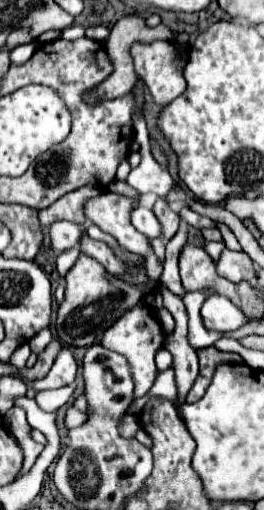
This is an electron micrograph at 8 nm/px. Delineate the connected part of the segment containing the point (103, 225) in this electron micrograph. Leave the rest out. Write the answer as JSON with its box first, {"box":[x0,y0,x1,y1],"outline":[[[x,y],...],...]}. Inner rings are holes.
{"box":[84,192,150,256],"outline":[[[102,192],[100,196],[84,202],[84,216],[102,232],[114,236],[124,250],[146,256],[150,252],[150,242],[130,224],[130,212],[134,204],[136,200],[132,198],[114,192]]]}

